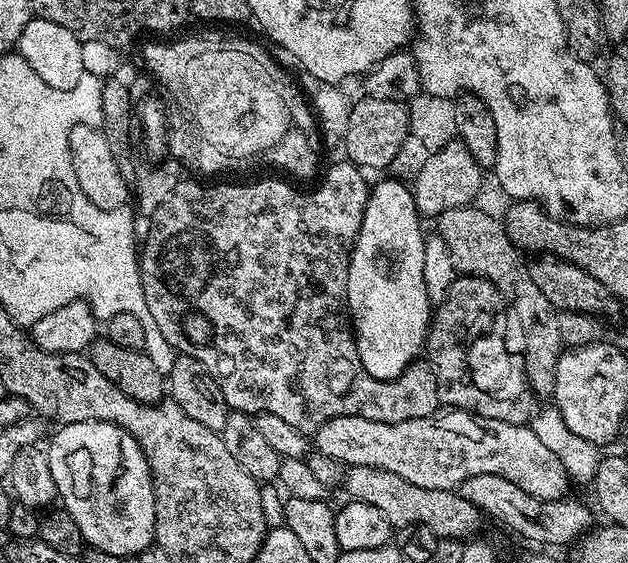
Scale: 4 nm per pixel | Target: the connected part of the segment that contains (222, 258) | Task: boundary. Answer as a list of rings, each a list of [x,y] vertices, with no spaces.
[[[351,161],[336,163],[331,165],[327,170],[326,179],[324,179],[325,174],[321,179],[321,182],[323,181],[322,187],[320,187],[319,190],[312,191],[311,194],[305,194],[304,191],[297,190],[294,186],[289,186],[289,184],[294,185],[289,181],[286,181],[287,183],[277,182],[274,178],[268,179],[267,182],[250,182],[247,186],[201,186],[198,182],[179,180],[176,184],[176,188],[172,188],[168,200],[164,200],[164,204],[160,204],[156,208],[154,215],[149,219],[150,231],[147,232],[146,238],[144,234],[144,245],[140,250],[140,269],[142,271],[144,300],[148,304],[148,312],[150,313],[150,322],[152,323],[153,329],[155,326],[155,328],[162,333],[163,340],[174,349],[174,352],[192,356],[196,360],[200,360],[200,364],[204,364],[204,368],[208,368],[210,375],[212,375],[220,384],[220,392],[224,392],[224,400],[228,403],[231,410],[239,410],[240,412],[244,412],[251,416],[263,414],[264,412],[272,412],[272,416],[282,417],[282,419],[284,419],[284,424],[292,424],[292,428],[296,428],[301,434],[307,436],[313,436],[313,434],[317,432],[319,428],[329,420],[329,418],[335,418],[336,416],[364,416],[368,420],[376,420],[377,422],[403,422],[404,420],[420,420],[429,414],[439,413],[440,403],[438,401],[436,376],[434,375],[434,369],[425,361],[419,360],[414,362],[399,378],[394,378],[390,382],[381,382],[372,376],[368,376],[368,372],[360,364],[360,356],[358,355],[358,349],[354,343],[354,331],[351,323],[348,321],[346,289],[348,288],[348,264],[350,263],[350,253],[354,251],[354,241],[358,238],[360,224],[364,220],[364,208],[366,207],[366,201],[370,199],[371,187],[368,185],[368,182],[366,186],[367,175]]]

